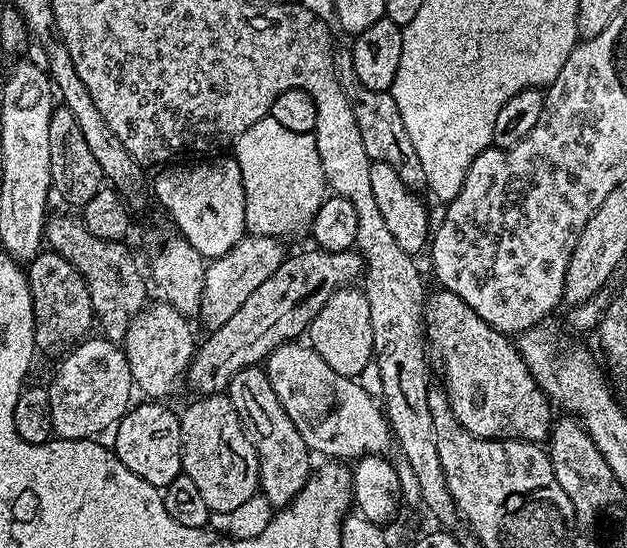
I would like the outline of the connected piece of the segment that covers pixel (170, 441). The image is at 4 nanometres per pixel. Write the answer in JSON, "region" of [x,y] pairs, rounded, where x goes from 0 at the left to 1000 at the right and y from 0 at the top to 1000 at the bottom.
{"region":[[[233,735],[203,746],[180,785],[179,818],[188,841],[223,867],[238,885],[262,889],[290,863],[290,772],[282,752],[263,746],[258,735]]]}

